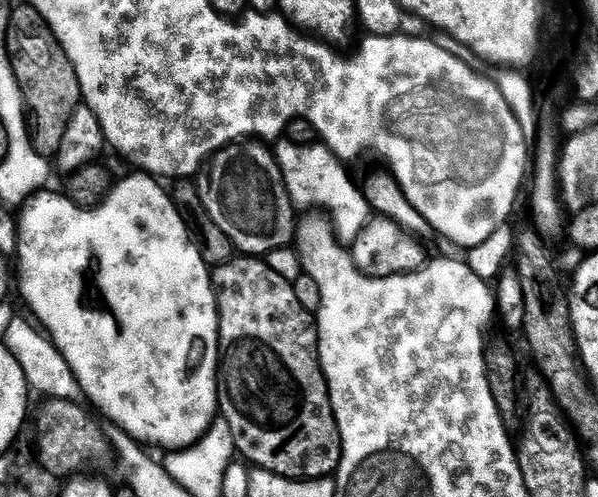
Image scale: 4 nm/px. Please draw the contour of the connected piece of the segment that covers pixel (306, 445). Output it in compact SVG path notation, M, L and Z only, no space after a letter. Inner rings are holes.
M236 256L223 266L214 267L213 270L215 305L219 308L219 334L217 340L221 356L231 356L229 360L226 360L227 368L225 368L225 372L231 372L231 374L229 374L231 380L233 380L233 374L237 374L239 370L245 372L245 394L243 394L245 398L241 398L241 400L231 400L231 393L224 389L221 394L221 414L222 417L229 422L229 429L235 441L236 451L238 451L240 455L243 453L248 459L245 457L243 458L246 459L252 467L260 470L268 470L282 478L293 478L296 480L331 478L339 468L343 445L341 444L339 429L337 428L337 420L333 416L333 404L329 396L327 381L325 380L323 369L319 363L319 327L316 319L313 317L312 311L301 308L301 300L297 300L294 281L292 281L290 277L287 279L281 271L274 270L267 262L270 261L264 260L259 256ZM281 376L287 376L287 378L291 378L293 382L297 382L297 390L299 390L299 388L309 388L309 390L301 390L301 392L305 392L305 394L299 394L299 396L303 396L307 402L303 402L303 404L301 404L301 402L299 402L299 404L293 402L293 406L291 406L291 392L281 392L281 384L283 384L283 382L281 382Z

